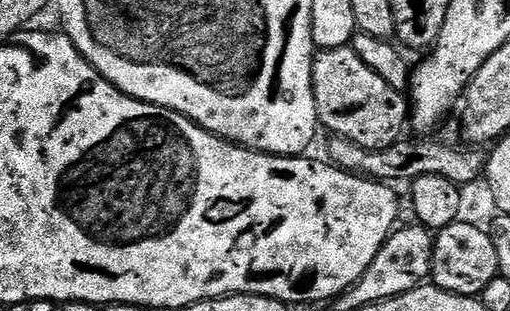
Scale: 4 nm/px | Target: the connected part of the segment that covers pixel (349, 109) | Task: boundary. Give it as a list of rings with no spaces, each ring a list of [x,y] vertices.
[[[350,46],[337,49],[318,50],[313,56],[313,92],[317,106],[317,118],[320,126],[333,135],[341,135],[347,141],[355,141],[355,145],[366,147],[368,151],[378,151],[391,146],[402,138],[404,127],[411,115],[411,107],[406,96],[396,91],[363,63]]]

